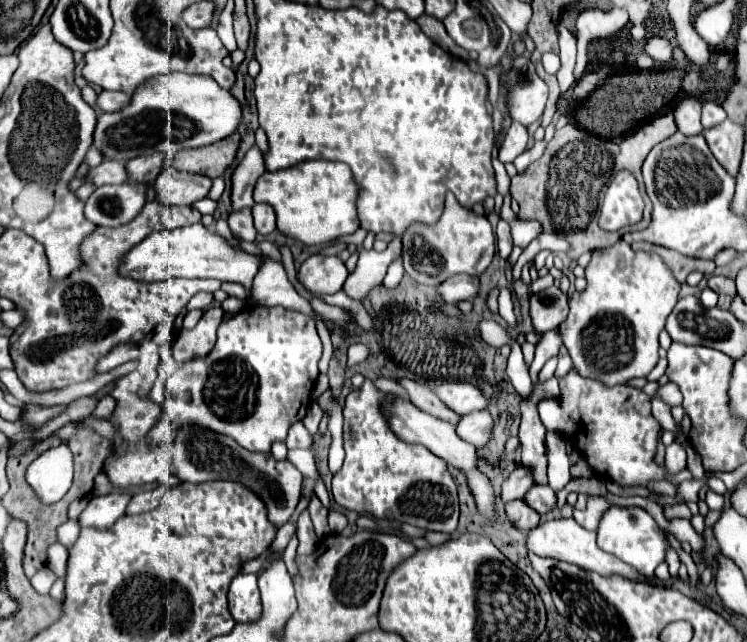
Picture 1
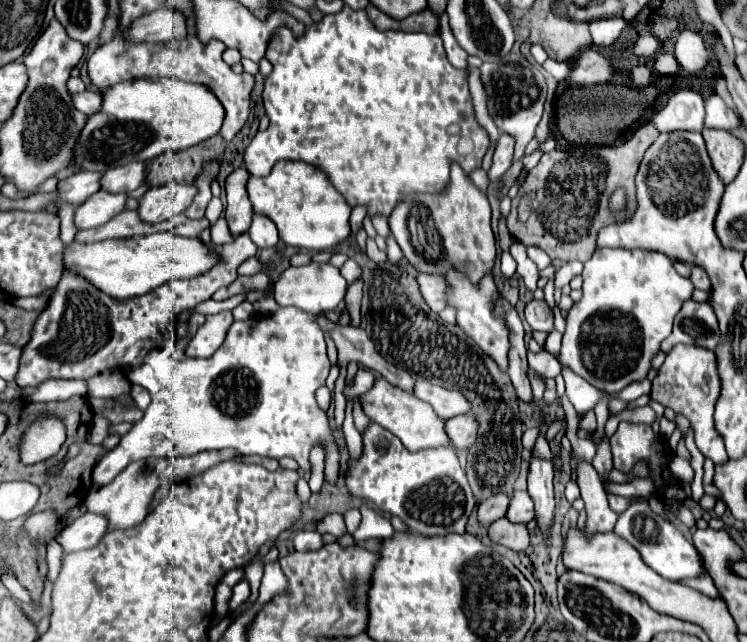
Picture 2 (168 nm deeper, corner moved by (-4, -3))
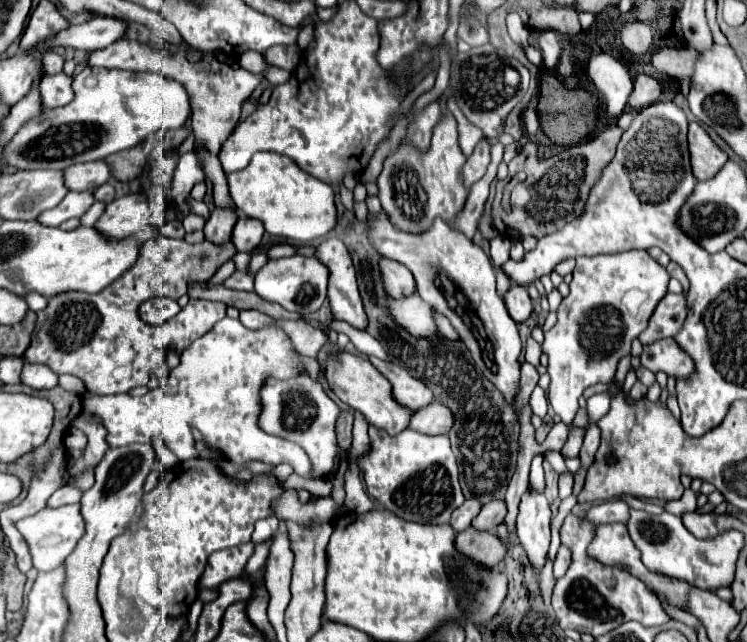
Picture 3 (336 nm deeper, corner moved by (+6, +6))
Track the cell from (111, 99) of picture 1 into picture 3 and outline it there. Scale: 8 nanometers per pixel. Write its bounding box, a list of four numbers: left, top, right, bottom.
[40,73,72,109]

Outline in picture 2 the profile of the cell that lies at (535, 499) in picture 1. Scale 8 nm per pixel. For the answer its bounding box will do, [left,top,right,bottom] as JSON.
[506,490,536,522]

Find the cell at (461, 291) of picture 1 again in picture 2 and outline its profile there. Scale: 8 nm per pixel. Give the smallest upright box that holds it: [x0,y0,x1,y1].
[418,274,448,312]

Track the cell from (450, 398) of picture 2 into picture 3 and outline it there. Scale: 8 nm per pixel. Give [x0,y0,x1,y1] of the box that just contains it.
[370,357,434,409]

